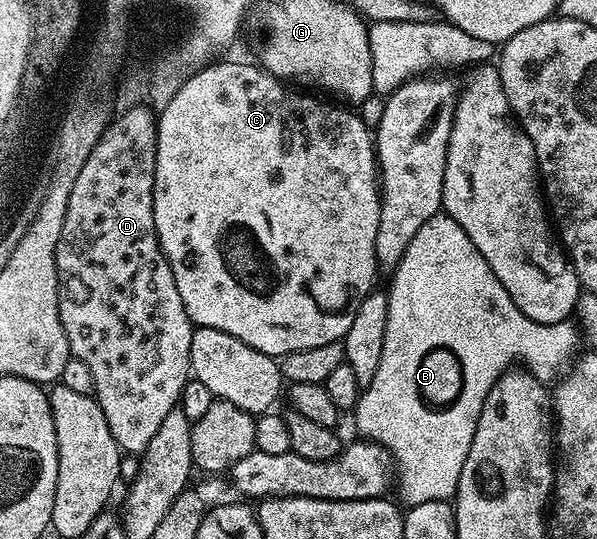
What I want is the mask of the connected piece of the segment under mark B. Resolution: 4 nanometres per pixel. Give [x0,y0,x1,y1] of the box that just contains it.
[355,213,578,507]

